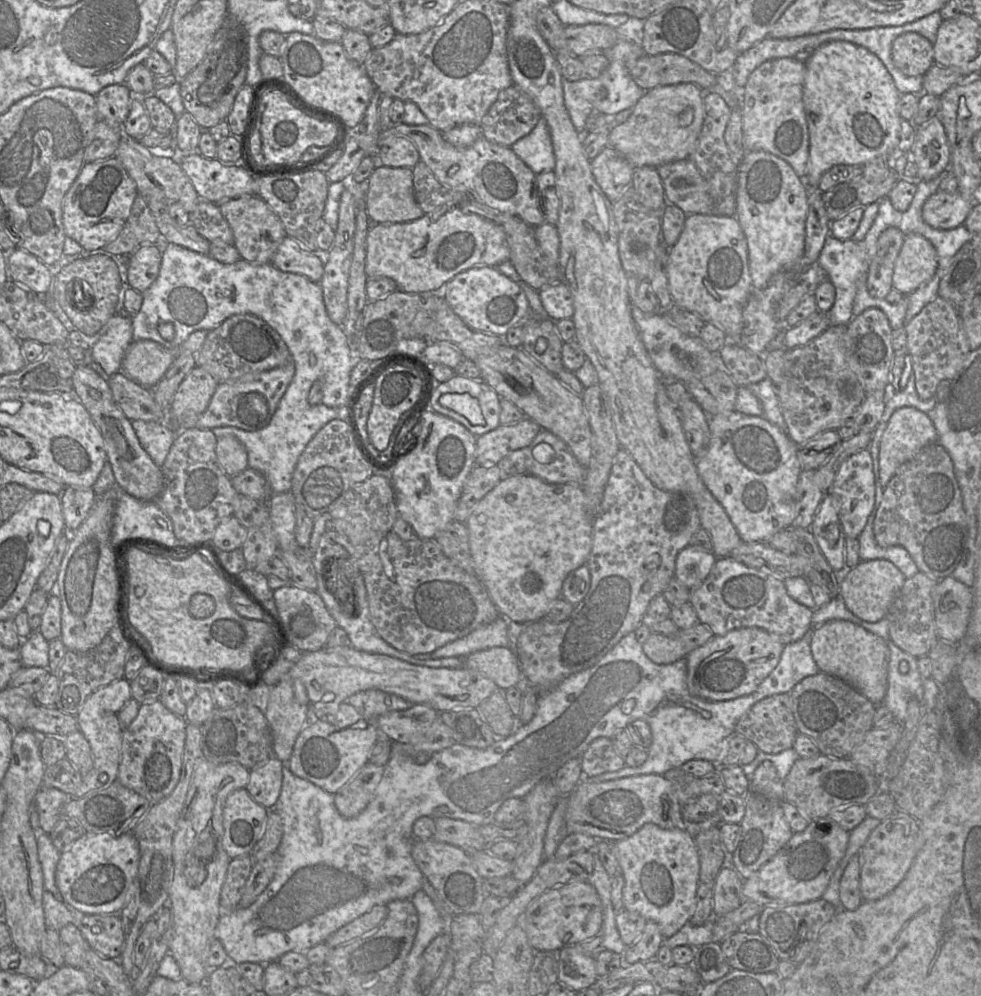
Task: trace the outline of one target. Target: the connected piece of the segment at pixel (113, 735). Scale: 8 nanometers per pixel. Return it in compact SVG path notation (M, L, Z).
M122 678L99 688L86 699L76 715L78 729L91 748L93 767L82 776L82 782L73 795L74 798L81 798L91 791L107 788L117 781L123 732L118 721L118 713L132 697L129 682Z

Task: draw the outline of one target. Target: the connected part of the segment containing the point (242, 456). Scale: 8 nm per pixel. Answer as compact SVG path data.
M235 437L217 438L216 457L227 476L233 477L248 467L248 455L244 445Z

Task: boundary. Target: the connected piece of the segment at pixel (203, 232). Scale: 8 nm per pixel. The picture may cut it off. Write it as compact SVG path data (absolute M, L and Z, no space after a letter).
M200 199L194 211L189 215L189 224L193 225L197 232L209 242L221 240L234 245L232 230L222 215L219 204Z

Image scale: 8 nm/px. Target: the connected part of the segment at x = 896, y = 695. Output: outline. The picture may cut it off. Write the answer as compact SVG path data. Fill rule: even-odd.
M794 577L794 578L788 578L784 580L784 584L786 587L786 591L788 595L793 598L798 603L810 608L813 610L813 616L812 616L812 629L810 629L800 640L796 642L789 643L785 645L781 657L779 660L779 663L775 667L775 669L761 682L761 684L758 686L758 688L745 696L741 696L732 700L726 700L726 701L708 701L704 700L698 697L694 697L689 693L688 687L687 687L687 661L686 658L681 658L677 660L676 662L673 662L671 664L655 664L652 662L644 653L642 645L637 641L635 637L634 632L628 633L626 636L624 636L612 649L610 649L597 663L595 663L593 666L586 668L584 670L581 670L579 672L573 673L563 679L560 683L558 683L556 686L551 688L547 691L541 691L539 693L539 697L537 700L537 707L535 714L531 721L529 721L526 724L519 724L517 725L516 729L507 737L505 738L496 738L495 742L486 747L486 748L473 748L464 746L458 743L455 743L454 745L443 749L439 752L435 752L432 754L431 759L423 764L416 764L413 759L404 751L405 744L399 743L399 742L392 742L391 743L391 754L389 757L389 760L387 764L384 766L384 773L382 776L382 779L380 783L378 784L377 788L375 789L374 796L370 803L367 805L367 807L356 817L354 818L345 818L343 817L337 810L335 803L334 803L334 795L326 792L319 786L313 784L312 782L305 780L303 778L300 778L293 774L291 770L289 769L288 765L284 763L284 766L282 768L283 778L282 778L282 786L280 795L278 798L278 801L276 802L276 805L274 806L274 810L279 814L282 826L283 826L283 836L282 840L280 842L280 845L276 851L277 855L277 867L275 871L275 875L270 882L270 884L267 886L267 888L258 896L256 901L250 905L247 908L236 908L229 914L223 914L219 922L217 924L217 927L215 929L214 937L215 939L218 939L222 945L224 946L224 949L230 958L231 962L233 962L236 965L239 965L241 963L250 962L250 963L259 963L262 965L268 964L270 962L278 961L278 959L287 952L297 952L297 953L306 953L310 948L313 946L323 943L326 941L326 939L334 932L336 932L341 927L347 925L351 921L355 920L359 916L365 914L369 910L371 910L374 906L377 905L387 905L389 902L393 900L403 900L403 899L411 899L412 896L419 890L422 889L422 883L424 879L424 875L415 863L411 851L414 841L416 840L413 835L413 824L414 822L422 817L422 816L429 816L432 818L439 818L439 817L448 817L458 820L464 820L466 822L472 823L476 826L480 825L486 825L489 823L495 822L494 815L496 811L499 809L501 804L509 799L509 798L523 798L538 782L541 780L551 778L554 776L556 771L562 767L567 761L573 759L573 758L581 758L584 751L587 749L589 744L598 737L607 737L612 738L618 731L625 729L625 727L635 721L635 720L644 720L648 723L648 725L651 728L652 732L652 742L649 746L647 752L648 757L646 761L638 766L638 767L628 767L624 766L622 769L618 771L613 772L606 772L603 774L599 774L597 776L593 777L585 777L584 774L581 771L581 780L586 780L589 782L604 782L604 781L610 781L625 777L631 777L636 775L643 775L643 774L659 774L663 775L665 772L667 772L670 769L681 767L684 763L690 761L690 760L707 760L715 765L720 765L722 760L726 757L728 749L729 749L729 739L731 735L735 733L735 726L738 723L738 721L742 718L742 716L758 701L773 696L777 694L782 693L790 693L792 689L804 678L816 675L819 673L820 669L818 668L812 652L811 652L811 640L813 637L813 631L815 627L818 627L826 622L833 621L833 620L847 620L850 622L853 622L867 631L879 636L882 638L889 649L889 663L888 663L888 687L885 694L885 697L882 701L882 705L886 706L892 713L895 718L895 722L903 723L904 719L907 715L907 709L908 709L908 702L911 698L916 698L920 703L923 701L924 697L924 688L923 688L923 677L921 676L917 664L917 658L906 653L905 651L901 650L897 645L893 643L893 641L890 638L889 634L889 621L888 619L882 618L878 622L866 622L864 620L861 620L857 616L855 616L845 605L843 600L840 597L832 598L826 605L817 608L815 601L813 599L812 593L810 591L810 583L805 579L804 577ZM901 661L907 661L909 665L909 670L906 674L903 674L899 671L899 664Z

